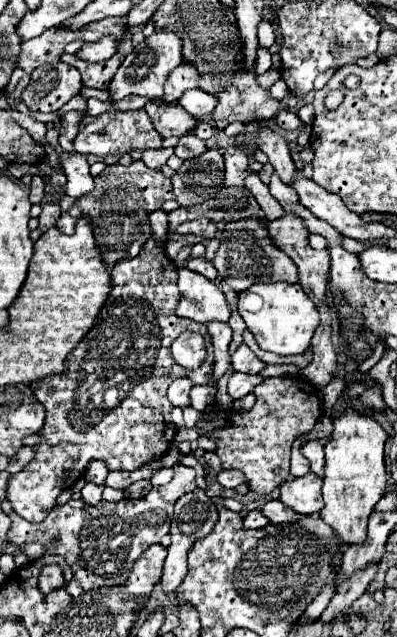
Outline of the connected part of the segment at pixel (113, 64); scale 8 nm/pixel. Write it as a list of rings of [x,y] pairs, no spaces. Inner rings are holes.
[[[144,24],[133,28],[128,28],[127,32],[123,35],[121,44],[119,45],[118,51],[115,52],[115,56],[111,56],[109,60],[103,60],[103,62],[85,62],[85,60],[79,60],[77,56],[69,56],[69,54],[63,54],[61,60],[63,62],[69,62],[71,66],[75,66],[81,76],[83,76],[83,84],[89,86],[89,88],[101,88],[105,90],[109,86],[109,80],[115,76],[117,68],[121,66],[125,56],[133,51],[132,36],[137,31],[142,31]]]

